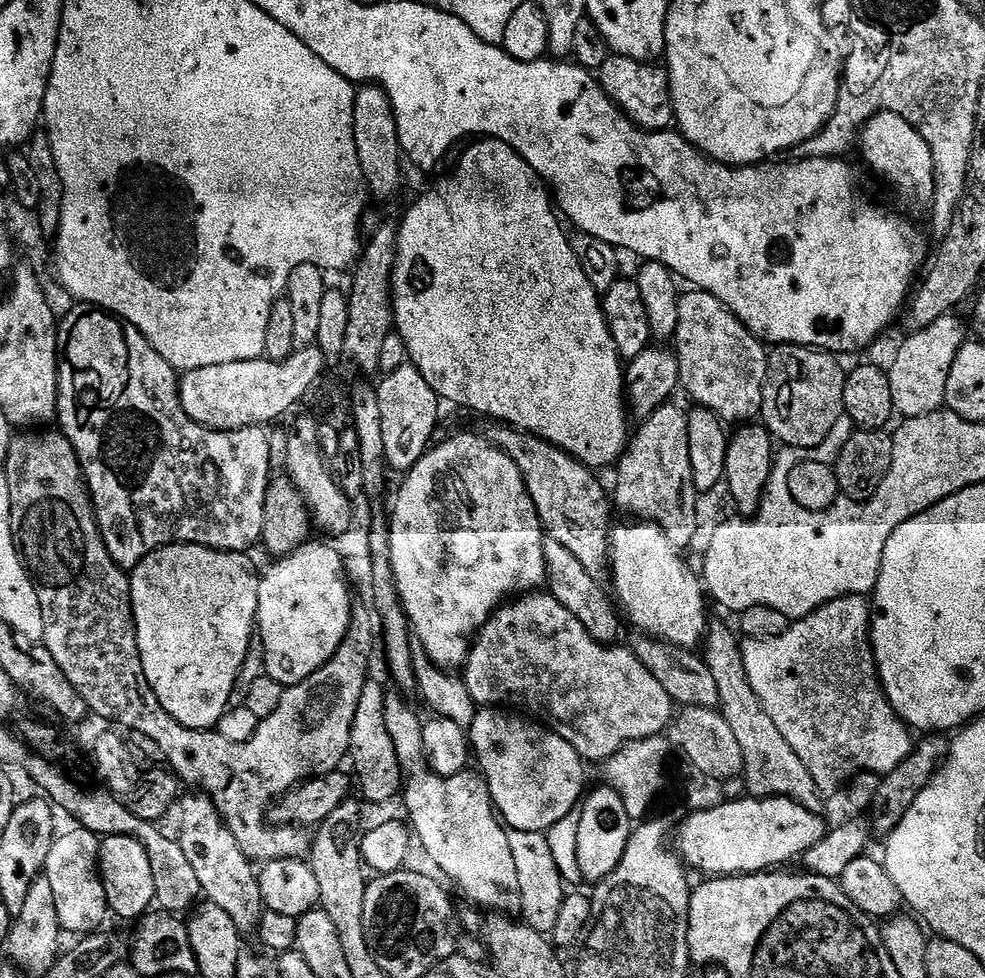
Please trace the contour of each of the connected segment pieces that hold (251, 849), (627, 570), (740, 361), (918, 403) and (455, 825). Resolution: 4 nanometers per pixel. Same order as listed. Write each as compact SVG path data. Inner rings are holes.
M28 430L13 435L8 457L2 465L6 470L6 486L10 486L10 506L18 510L14 520L14 535L17 545L22 549L22 559L28 574L36 586L38 606L42 610L43 647L54 654L54 662L62 666L62 674L66 674L70 686L82 694L88 703L89 713L96 715L97 712L102 719L121 724L116 725L121 729L141 732L168 759L167 767L177 781L197 784L200 787L197 789L211 798L230 834L238 838L238 846L242 846L249 860L267 862L307 857L310 852L310 836L304 833L307 831L303 827L273 826L266 817L276 801L291 788L313 776L337 771L343 765L340 764L343 760L345 763L350 752L358 698L362 698L362 690L369 675L369 661L374 656L374 620L370 612L361 606L353 607L352 626L342 646L338 646L336 653L317 672L310 674L310 678L284 688L278 708L274 714L260 721L250 742L230 742L230 738L222 738L218 730L182 726L182 722L166 714L162 702L156 700L150 682L146 682L138 650L136 624L132 621L132 581L129 573L119 568L106 550L74 446L64 437L63 432L48 431L52 430Z
M632 522L636 524L620 524L611 529L609 538L608 538L608 554L610 557L610 576L612 572L612 588L611 591L614 593L615 603L618 605L619 611L623 613L626 617L628 615L628 620L630 623L636 627L636 630L639 630L645 636L651 636L657 640L665 640L668 644L673 644L679 648L687 648L689 650L695 649L698 645L705 639L705 635L709 630L710 618L708 618L708 608L704 605L704 600L706 601L706 589L702 583L701 577L696 576L694 573L688 569L688 564L683 560L681 549L675 548L674 545L662 534L660 527L657 524L650 524L647 522Z
M688 290L688 293L685 291L681 295L678 302L674 351L680 371L680 388L688 391L693 405L710 410L716 415L717 420L727 422L729 425L732 423L732 426L755 421L760 416L769 349L721 300L714 298L714 294Z
M949 314L938 318L936 322L930 322L930 326L908 334L901 342L892 368L887 369L892 407L897 417L921 416L945 407L946 378L950 376L950 366L954 366L958 350L966 342L964 328L954 317Z
M400 694L385 695L384 698L384 717L386 718L386 730L390 734L390 738L394 742L394 750L398 754L398 762L400 763L400 771L406 777L406 787L402 792L402 800L404 796L404 808L408 811L407 819L410 821L411 831L414 833L415 839L424 847L424 852L449 876L450 879L456 880L456 884L473 900L476 904L481 904L482 907L488 908L484 910L491 910L496 914L512 914L520 907L520 891L518 890L518 870L514 867L514 854L510 854L510 838L508 837L509 829L498 819L495 804L492 803L492 795L488 789L488 782L483 776L477 774L472 770L465 770L454 774L453 776L436 776L433 772L428 771L427 767L422 763L422 753L424 751L424 743L420 740L420 733L422 731L422 720L416 717L416 712L407 704L405 697Z

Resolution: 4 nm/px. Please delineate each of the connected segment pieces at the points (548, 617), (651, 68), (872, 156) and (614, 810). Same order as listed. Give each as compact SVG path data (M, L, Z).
M533 590L501 604L480 628L468 651L462 679L466 690L470 690L470 698L474 698L478 706L507 706L512 710L533 712L528 714L566 738L584 761L603 762L630 742L661 735L664 727L667 724L669 727L674 720L670 694L666 694L658 678L642 666L631 647L620 647L600 644L590 638L586 626L582 626L562 602L543 591Z
M610 54L598 70L602 90L632 123L646 132L666 132L673 127L676 115L672 109L672 91L667 67Z
M880 112L872 116L864 125L858 136L858 146L864 160L888 184L896 184L896 188L908 200L931 201L936 195L936 171L934 158L930 154L930 146L926 146L926 138L906 122L898 114Z
M599 786L583 797L578 808L580 821L576 835L576 849L578 850L578 866L582 870L584 880L599 882L605 880L610 873L622 862L622 854L626 854L628 840L632 837L634 821L630 814L626 814L626 802L614 789Z

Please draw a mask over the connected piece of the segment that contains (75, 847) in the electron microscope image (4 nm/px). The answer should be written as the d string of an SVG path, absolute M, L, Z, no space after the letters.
M82 827L57 835L50 848L44 874L51 879L54 887L54 904L61 929L65 932L76 932L84 936L97 931L109 913L105 886L98 873L101 839Z

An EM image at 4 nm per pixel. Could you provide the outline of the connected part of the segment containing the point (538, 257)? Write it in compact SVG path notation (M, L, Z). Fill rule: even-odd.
M481 138L467 145L459 156L460 165L457 166L456 173L438 181L429 192L422 193L409 206L404 221L399 221L396 234L396 265L392 267L392 315L395 335L400 336L405 343L410 363L418 369L422 378L426 378L426 382L430 382L441 401L448 403L449 400L450 403L457 404L460 408L469 408L480 416L493 416L504 423L501 425L527 432L529 436L536 436L547 444L553 444L555 448L561 448L572 459L588 468L611 469L628 446L630 412L626 407L625 365L608 329L601 293L596 292L594 286L590 286L590 278L582 274L582 266L578 258L574 258L569 233L564 233L564 228L560 225L561 217L554 207L553 197L533 168L519 166L520 168L512 168L508 172L513 157L500 140ZM507 180L508 200L492 200L499 194L500 184L506 183Z

